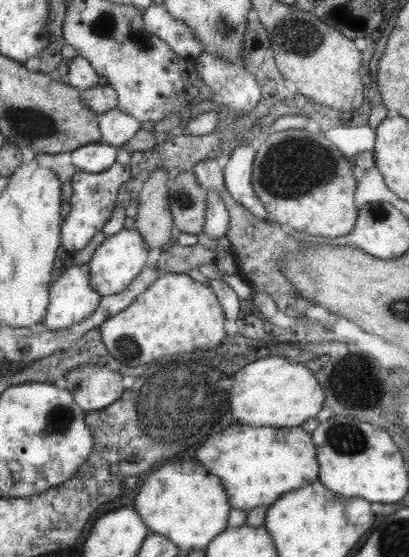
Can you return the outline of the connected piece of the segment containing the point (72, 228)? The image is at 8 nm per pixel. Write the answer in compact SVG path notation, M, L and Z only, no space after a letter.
M113 163L107 170L90 173L79 169L70 178L71 197L68 202L70 210L61 226L61 244L70 255L85 248L85 245L92 239L92 236L101 231L103 224L109 220L115 203L117 192L121 184L125 184L131 178L128 164Z

